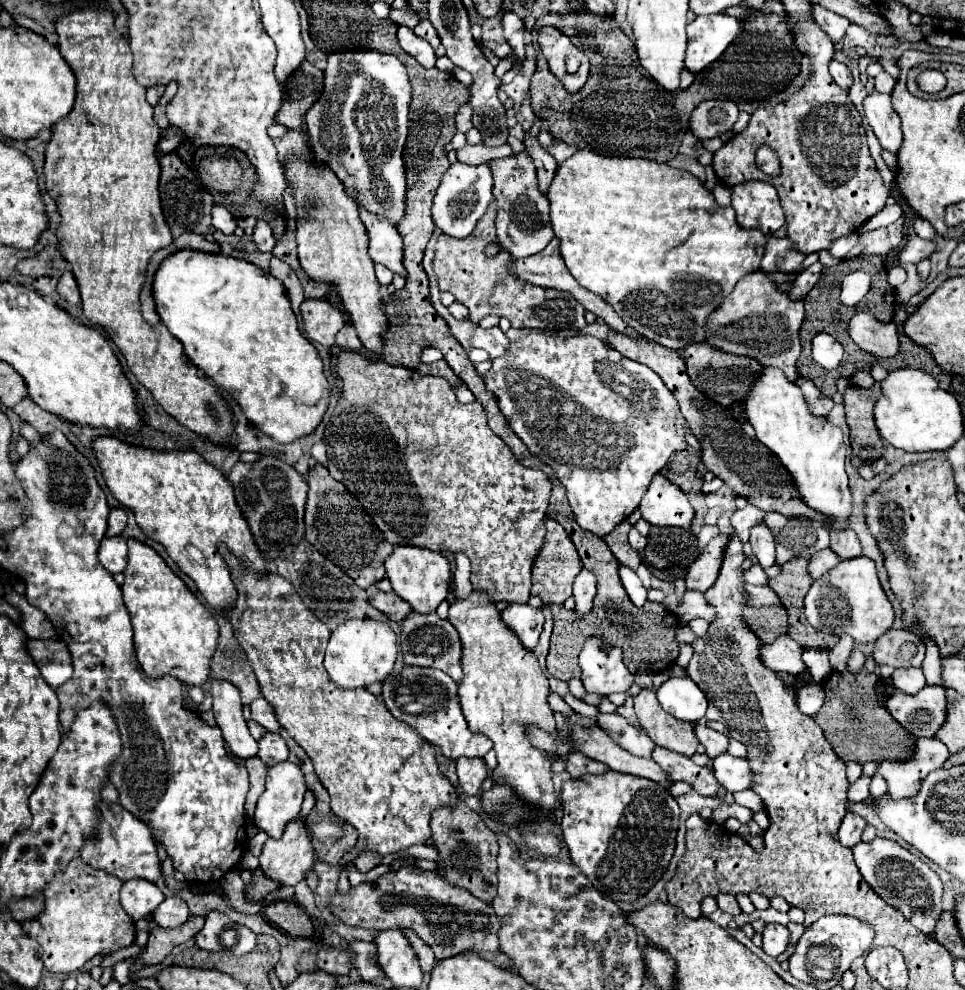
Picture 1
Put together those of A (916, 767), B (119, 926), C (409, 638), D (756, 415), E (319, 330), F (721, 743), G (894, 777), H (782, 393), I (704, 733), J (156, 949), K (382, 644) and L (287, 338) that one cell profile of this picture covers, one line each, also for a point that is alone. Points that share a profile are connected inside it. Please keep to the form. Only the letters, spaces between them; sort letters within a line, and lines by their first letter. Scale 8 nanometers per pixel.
A G
B
C
D H
E
F I
J
K
L

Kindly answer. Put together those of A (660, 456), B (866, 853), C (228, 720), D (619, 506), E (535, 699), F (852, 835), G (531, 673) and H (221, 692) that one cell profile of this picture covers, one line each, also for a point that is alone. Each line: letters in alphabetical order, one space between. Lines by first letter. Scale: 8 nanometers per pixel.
A D
B
C H
E G
F

